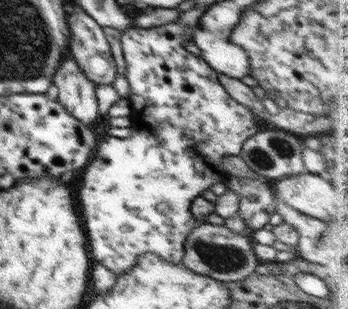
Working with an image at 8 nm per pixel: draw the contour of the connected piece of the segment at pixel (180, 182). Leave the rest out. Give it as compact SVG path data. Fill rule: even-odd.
M181 22L167 24L167 26L157 26L157 28L129 28L127 32L123 32L120 40L127 66L125 76L127 77L129 87L131 87L131 96L129 97L130 106L132 107L131 117L133 118L131 126L132 135L121 139L108 134L102 142L99 142L94 158L85 166L87 170L81 168L83 176L81 176L81 182L77 186L77 194L75 194L77 200L79 200L77 202L79 204L79 214L81 214L83 222L85 222L85 230L87 230L87 236L89 236L89 250L91 250L93 263L99 263L107 267L107 269L113 271L117 276L127 272L131 266L135 265L137 257L147 252L155 253L175 264L182 264L181 259L185 255L187 235L197 225L195 217L193 217L190 211L193 200L197 196L201 196L204 190L215 186L217 183L226 184L227 180L229 180L229 175L224 171L223 164L221 164L223 157L239 155L245 140L251 138L259 130L255 114L249 108L238 104L229 96L227 90L223 88L223 84L219 82L218 72L212 69L201 56L195 56L183 46L186 40L193 40L193 30L191 28L181 26ZM160 202L167 204L169 212L159 212L157 207Z

